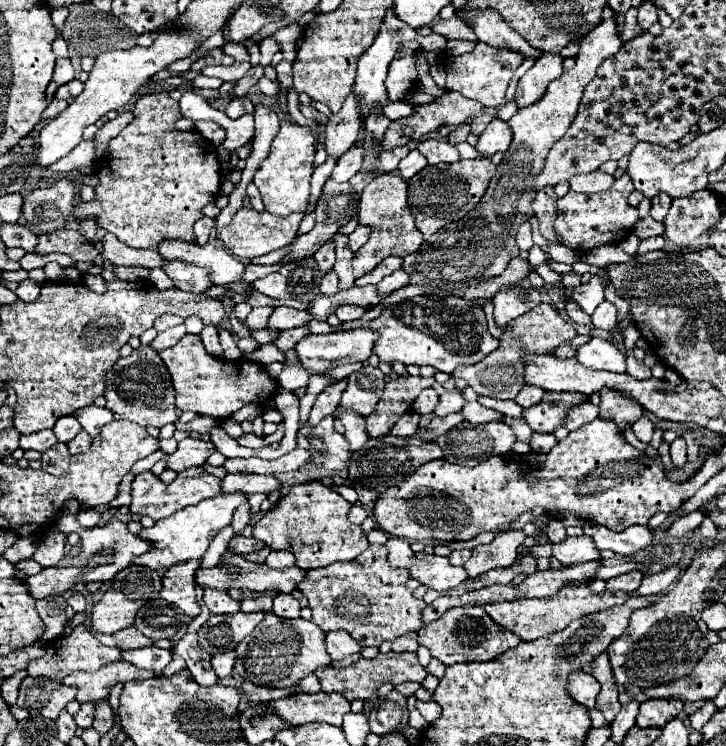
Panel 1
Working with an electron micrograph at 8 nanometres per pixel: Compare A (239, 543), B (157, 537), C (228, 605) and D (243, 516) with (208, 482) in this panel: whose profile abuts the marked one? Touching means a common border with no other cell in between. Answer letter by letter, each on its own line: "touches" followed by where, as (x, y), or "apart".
A: apart
B: touches (189, 505)
C: apart
D: apart

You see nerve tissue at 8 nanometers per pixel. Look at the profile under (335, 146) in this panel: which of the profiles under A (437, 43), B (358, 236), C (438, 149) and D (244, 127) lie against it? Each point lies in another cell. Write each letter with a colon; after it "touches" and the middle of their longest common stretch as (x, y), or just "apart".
A: touches (357, 104)
B: apart
C: apart
D: apart

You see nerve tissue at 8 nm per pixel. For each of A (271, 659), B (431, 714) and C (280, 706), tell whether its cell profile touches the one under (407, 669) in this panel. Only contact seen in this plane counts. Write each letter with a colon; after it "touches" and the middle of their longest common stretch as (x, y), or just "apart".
A: touches (321, 667)
B: apart
C: touches (338, 692)

